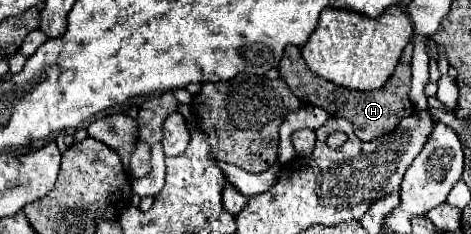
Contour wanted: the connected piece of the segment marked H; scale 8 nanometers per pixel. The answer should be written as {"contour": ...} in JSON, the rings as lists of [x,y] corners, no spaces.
{"contour":[[[410,41],[406,45],[406,51],[402,53],[394,73],[390,75],[390,79],[386,81],[386,85],[382,89],[376,91],[352,91],[346,87],[338,87],[318,75],[314,75],[308,65],[304,63],[304,59],[300,57],[300,49],[298,47],[286,47],[282,61],[278,65],[280,71],[280,79],[286,81],[286,85],[290,85],[290,91],[304,103],[304,105],[312,105],[312,107],[322,107],[324,111],[328,111],[330,115],[336,117],[344,117],[350,119],[354,125],[354,133],[360,141],[372,141],[378,137],[384,137],[388,133],[392,133],[398,127],[398,121],[402,121],[402,117],[408,117],[410,113],[414,113],[414,105],[408,97],[410,91],[410,59],[412,59],[412,47],[414,43]]]}

